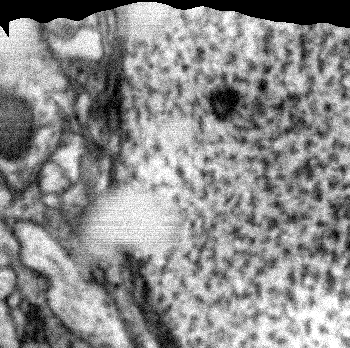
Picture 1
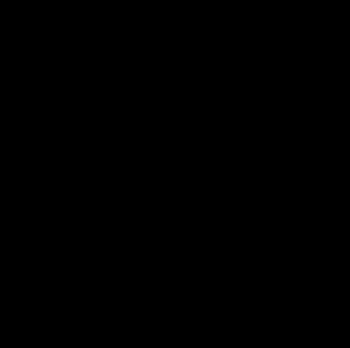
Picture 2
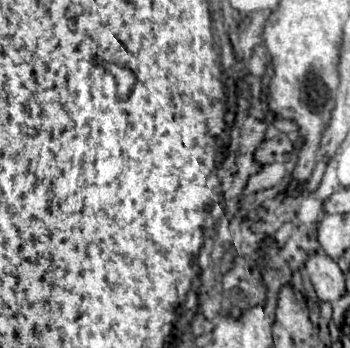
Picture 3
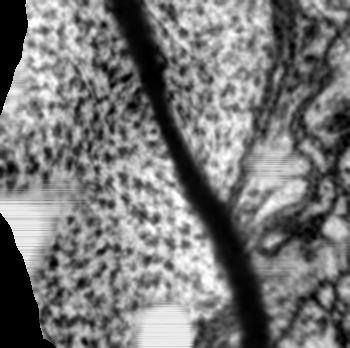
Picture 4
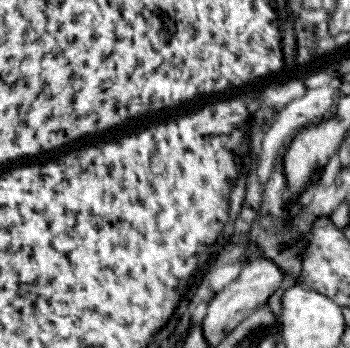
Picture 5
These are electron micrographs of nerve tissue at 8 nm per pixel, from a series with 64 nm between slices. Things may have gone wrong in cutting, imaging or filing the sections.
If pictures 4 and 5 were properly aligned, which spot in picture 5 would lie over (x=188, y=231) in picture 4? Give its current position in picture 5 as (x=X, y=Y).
(x=140, y=183)

